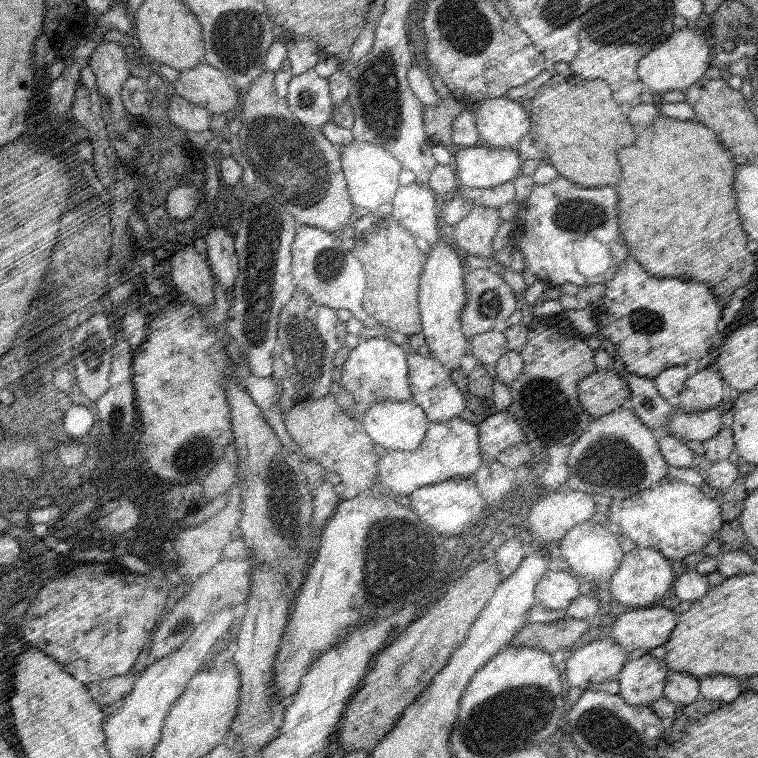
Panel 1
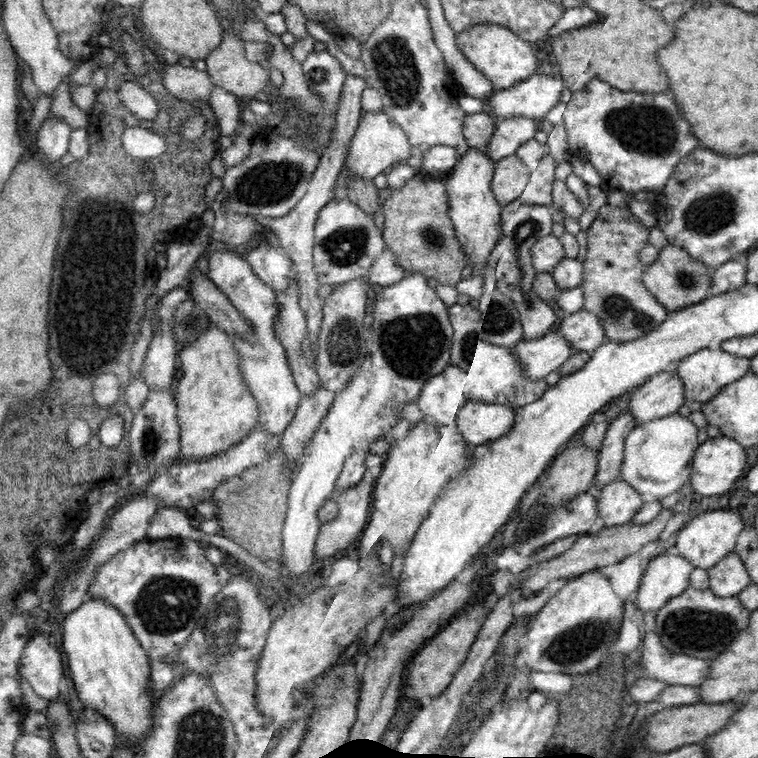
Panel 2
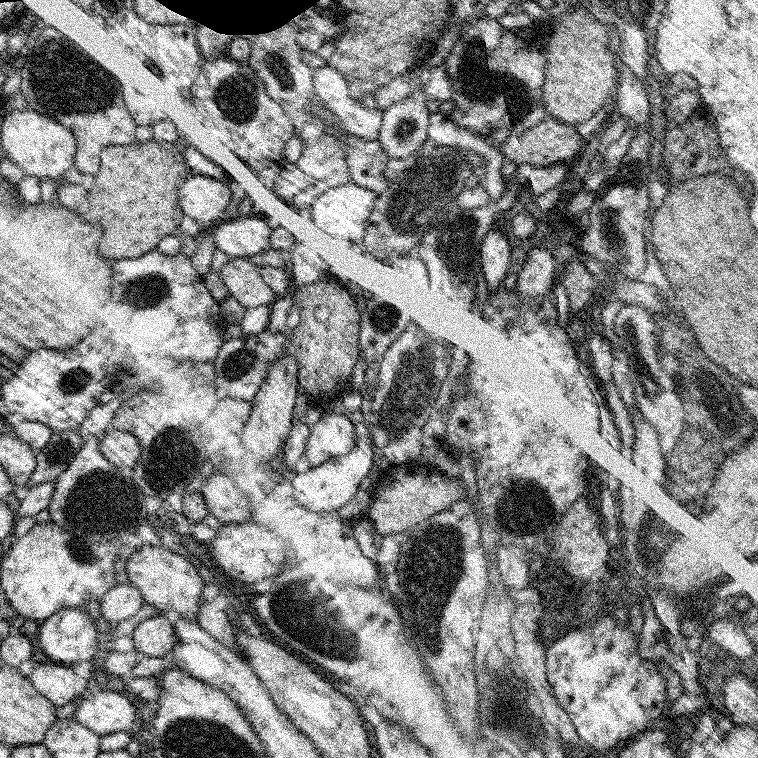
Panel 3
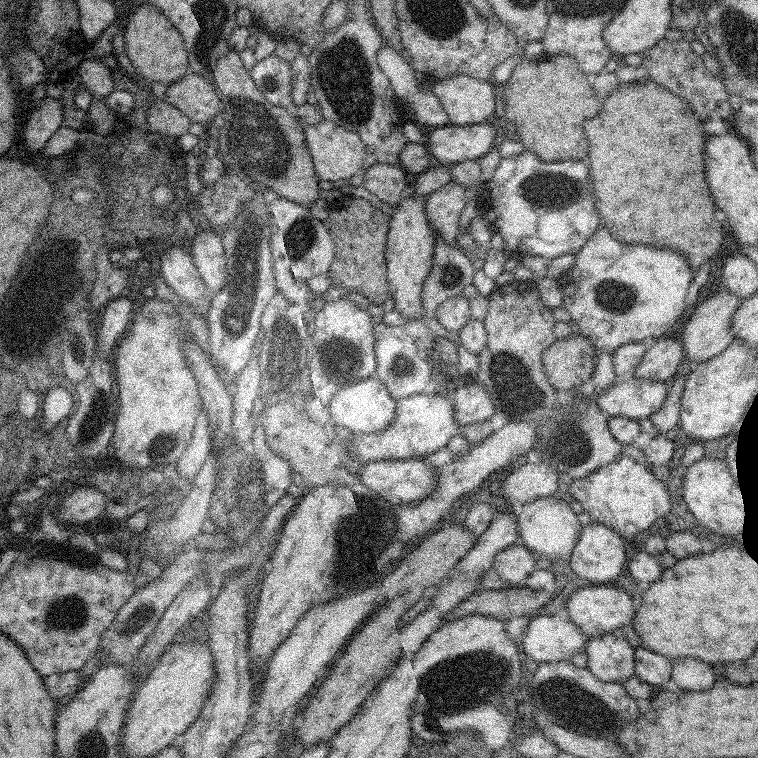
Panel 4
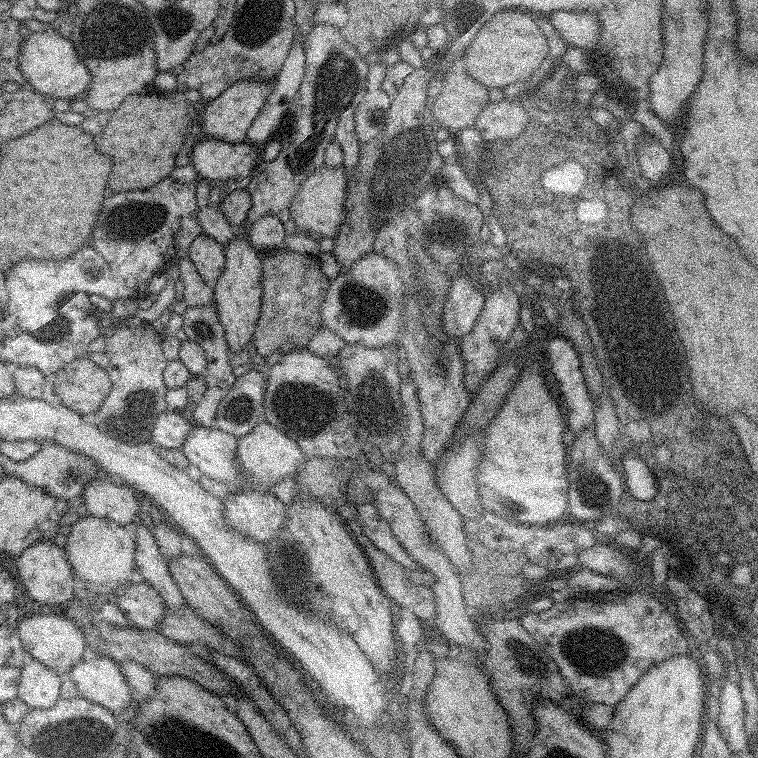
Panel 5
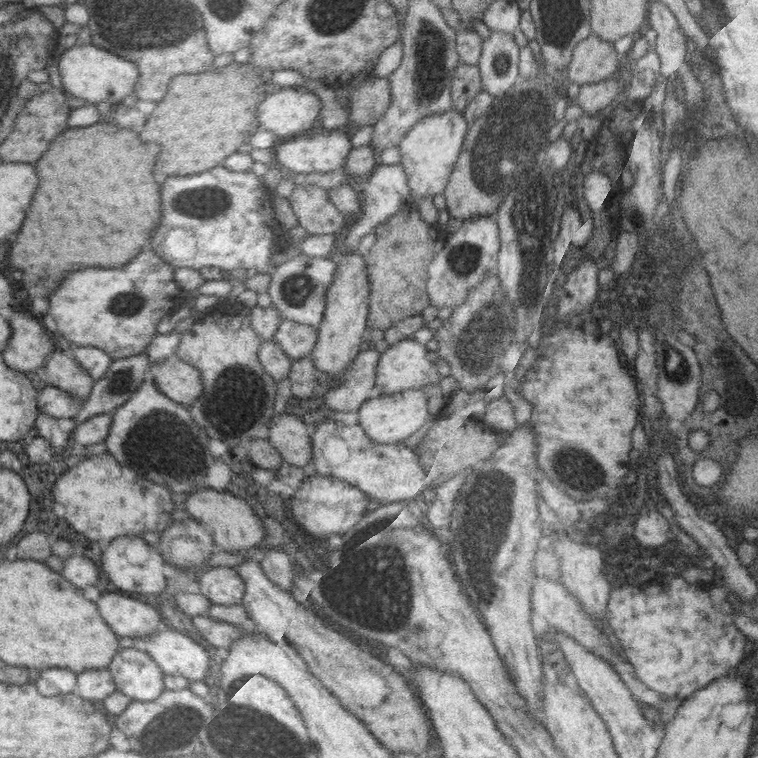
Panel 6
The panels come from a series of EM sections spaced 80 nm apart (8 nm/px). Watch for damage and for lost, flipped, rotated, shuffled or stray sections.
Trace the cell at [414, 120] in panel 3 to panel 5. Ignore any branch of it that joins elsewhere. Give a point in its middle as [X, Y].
[372, 110]

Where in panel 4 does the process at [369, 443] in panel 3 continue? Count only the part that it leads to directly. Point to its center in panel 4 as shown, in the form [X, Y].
[364, 408]

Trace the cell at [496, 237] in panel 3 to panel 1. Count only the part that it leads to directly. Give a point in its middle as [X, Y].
[220, 245]

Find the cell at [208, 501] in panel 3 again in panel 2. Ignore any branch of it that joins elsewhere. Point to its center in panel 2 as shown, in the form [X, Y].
[585, 332]

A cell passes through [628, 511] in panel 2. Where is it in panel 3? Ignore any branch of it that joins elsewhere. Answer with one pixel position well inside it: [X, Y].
[155, 637]

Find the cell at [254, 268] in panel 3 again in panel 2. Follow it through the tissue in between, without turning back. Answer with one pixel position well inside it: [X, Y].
[511, 177]

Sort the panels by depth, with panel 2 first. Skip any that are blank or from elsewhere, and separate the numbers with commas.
2, 5, 4, 1, 6, 3

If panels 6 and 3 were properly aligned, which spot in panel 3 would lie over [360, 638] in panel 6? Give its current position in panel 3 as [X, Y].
[310, 659]

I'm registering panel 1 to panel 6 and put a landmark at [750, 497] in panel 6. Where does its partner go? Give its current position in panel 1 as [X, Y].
[29, 479]

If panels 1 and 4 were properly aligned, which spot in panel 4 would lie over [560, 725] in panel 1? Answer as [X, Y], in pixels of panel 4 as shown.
[519, 688]

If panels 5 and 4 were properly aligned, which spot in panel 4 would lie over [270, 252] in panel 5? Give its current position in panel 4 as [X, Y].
[381, 199]

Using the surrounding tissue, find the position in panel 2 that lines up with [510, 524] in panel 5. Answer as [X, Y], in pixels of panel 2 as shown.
[233, 453]

